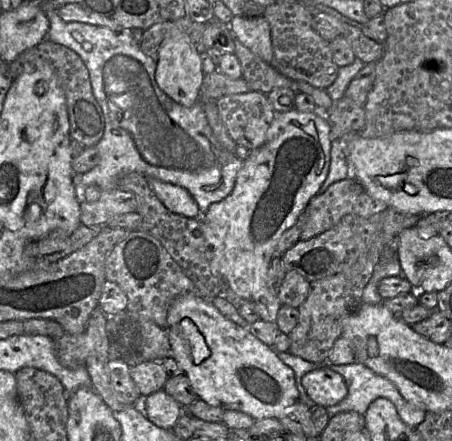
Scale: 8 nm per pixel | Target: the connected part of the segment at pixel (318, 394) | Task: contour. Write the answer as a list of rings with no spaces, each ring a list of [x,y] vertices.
[[[327,366],[306,373],[302,385],[310,399],[325,408],[338,404],[348,393],[343,376]]]

